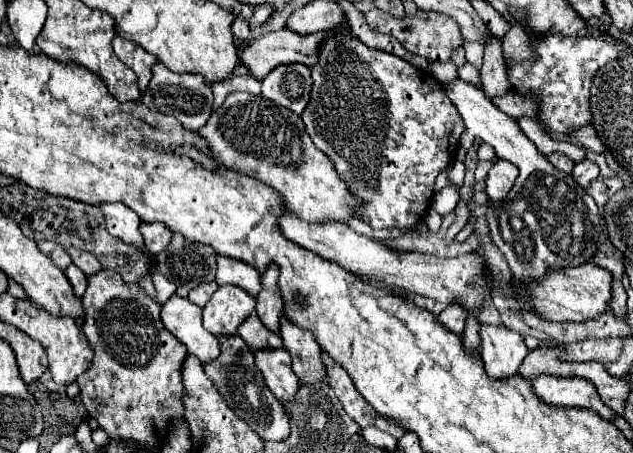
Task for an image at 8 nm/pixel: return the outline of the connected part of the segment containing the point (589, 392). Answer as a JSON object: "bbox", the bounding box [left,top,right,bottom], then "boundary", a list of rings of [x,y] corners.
{"bbox":[532,375,614,419],"boundary":[[[540,375],[532,381],[532,389],[538,399],[546,405],[554,407],[578,407],[578,409],[592,409],[604,419],[614,419],[614,411],[606,407],[596,393],[596,387],[586,379],[576,377],[548,377]]]}

